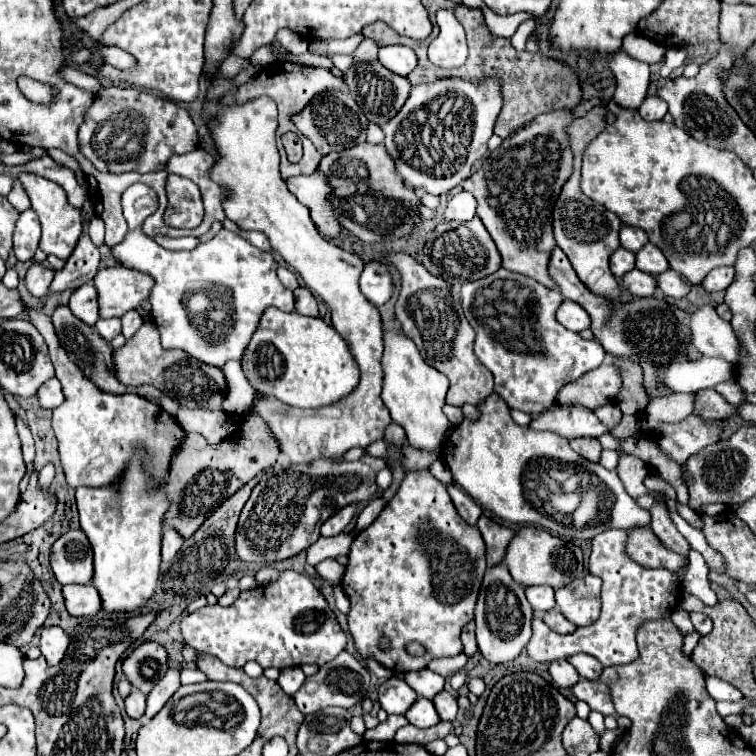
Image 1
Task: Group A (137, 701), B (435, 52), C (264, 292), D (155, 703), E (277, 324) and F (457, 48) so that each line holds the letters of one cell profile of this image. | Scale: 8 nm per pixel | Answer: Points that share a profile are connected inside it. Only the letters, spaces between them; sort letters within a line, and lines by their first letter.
A
B F
C
D
E

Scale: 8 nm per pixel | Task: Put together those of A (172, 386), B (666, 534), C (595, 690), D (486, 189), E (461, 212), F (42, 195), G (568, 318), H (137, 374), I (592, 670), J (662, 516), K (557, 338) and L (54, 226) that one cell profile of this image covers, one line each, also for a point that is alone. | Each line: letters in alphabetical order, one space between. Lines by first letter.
A H
B J
C
D
E
F L
G
I
K

